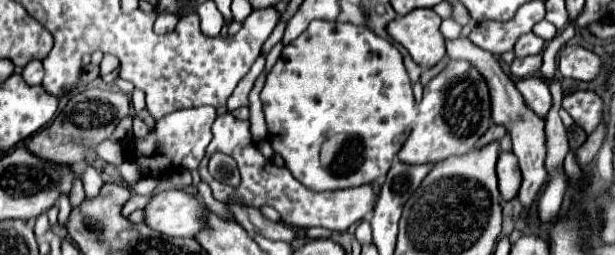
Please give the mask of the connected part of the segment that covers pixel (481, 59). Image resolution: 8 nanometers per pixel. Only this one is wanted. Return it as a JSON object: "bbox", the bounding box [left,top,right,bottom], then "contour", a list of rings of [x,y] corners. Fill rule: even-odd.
{"bbox":[445,35,547,207],"contour":[[[463,35],[457,39],[445,39],[445,49],[447,49],[449,59],[463,59],[463,61],[471,63],[481,73],[481,77],[485,79],[485,83],[489,87],[489,95],[491,95],[491,121],[507,127],[511,141],[513,141],[513,153],[517,155],[519,167],[523,173],[523,181],[521,181],[521,189],[519,189],[519,201],[523,203],[523,207],[531,207],[531,203],[537,199],[537,193],[541,191],[541,187],[547,181],[547,171],[543,165],[543,161],[545,161],[545,131],[543,131],[545,121],[527,107],[527,103],[525,103],[523,95],[517,91],[513,79],[507,73],[503,73],[497,57],[493,53],[473,45]]]}

